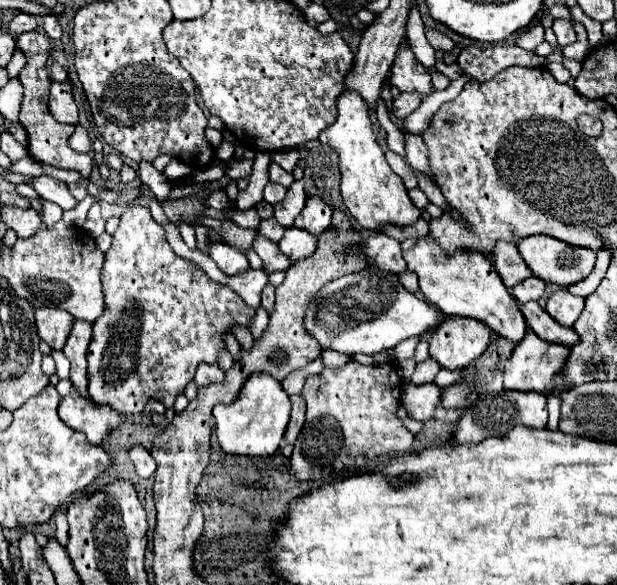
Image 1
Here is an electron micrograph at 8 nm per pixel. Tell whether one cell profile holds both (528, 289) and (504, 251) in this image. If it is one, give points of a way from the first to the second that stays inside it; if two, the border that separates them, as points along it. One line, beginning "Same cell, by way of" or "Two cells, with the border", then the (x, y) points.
Two cells, with the border (510, 289), (513, 288), (513, 286), (517, 286), (519, 282), (523, 282), (523, 280), (526, 280), (529, 276), (532, 275)

